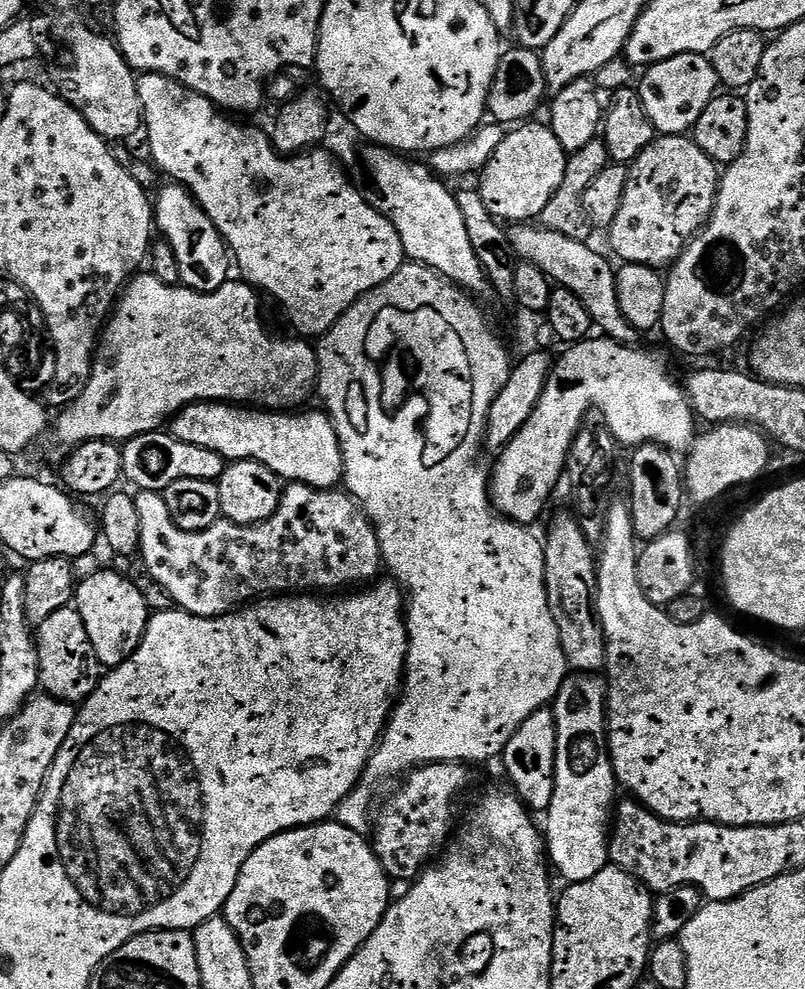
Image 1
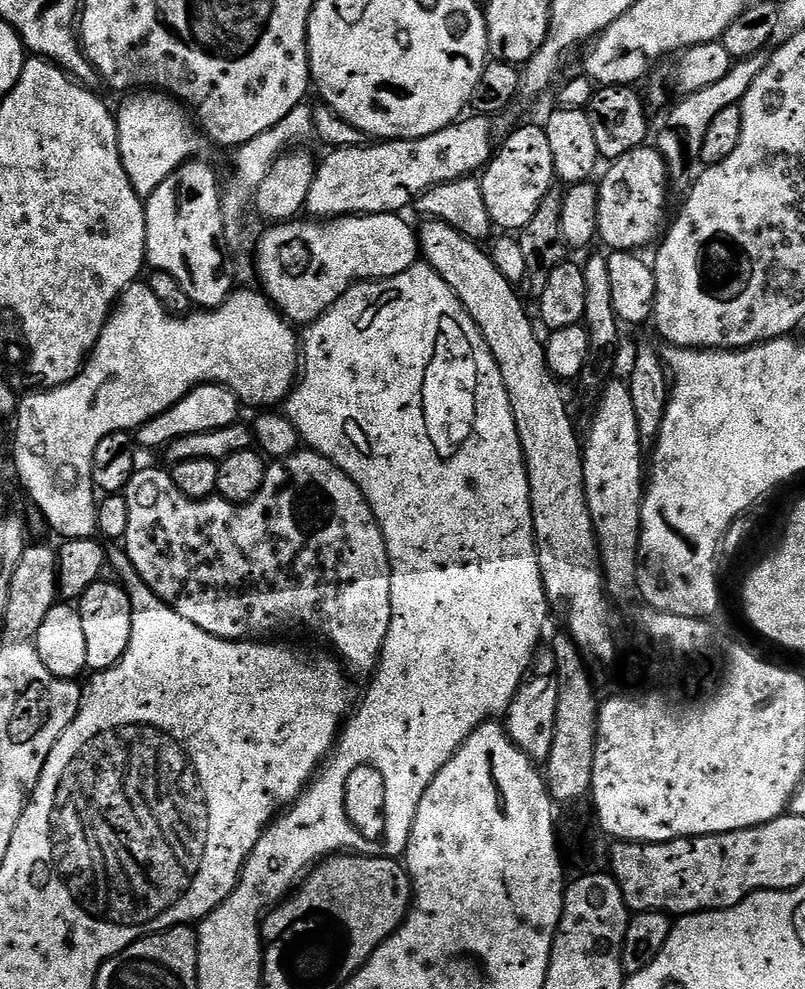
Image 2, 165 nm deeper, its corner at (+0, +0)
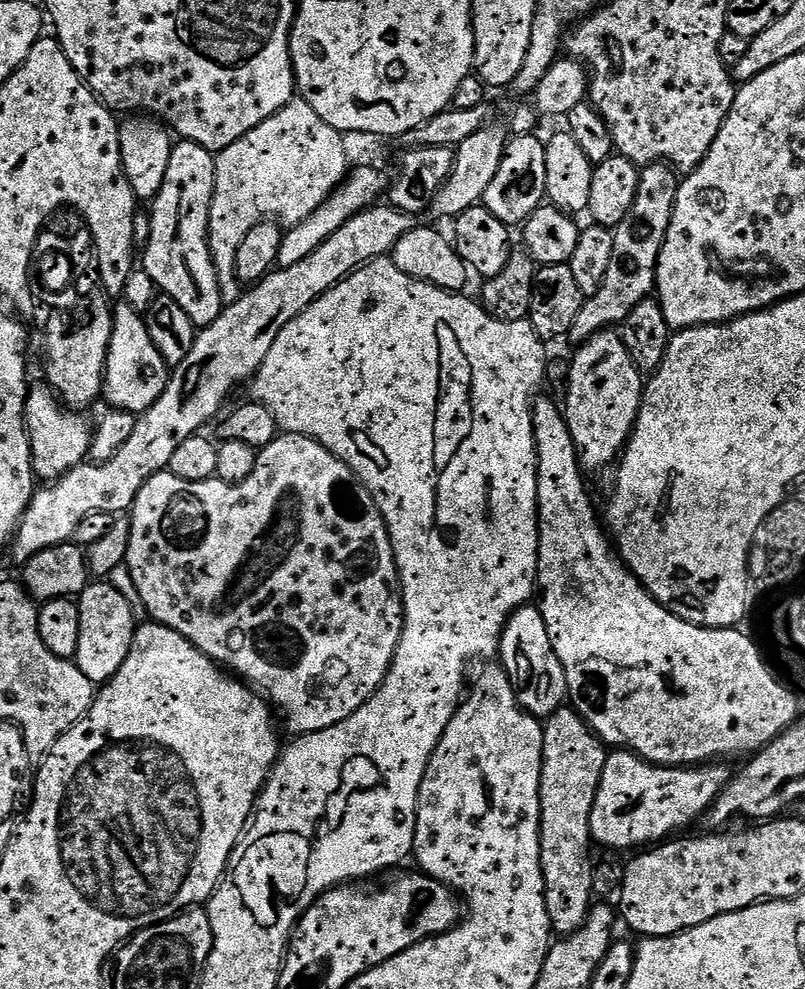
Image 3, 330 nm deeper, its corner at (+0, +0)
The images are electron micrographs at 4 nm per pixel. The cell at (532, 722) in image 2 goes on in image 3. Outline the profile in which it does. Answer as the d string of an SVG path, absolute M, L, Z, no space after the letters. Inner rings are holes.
M539 607L517 608L508 619L500 635L498 660L514 686L516 700L531 716L547 718L565 707L569 699L566 670L562 670L562 662L558 662L554 646L550 646L550 633L546 630Z

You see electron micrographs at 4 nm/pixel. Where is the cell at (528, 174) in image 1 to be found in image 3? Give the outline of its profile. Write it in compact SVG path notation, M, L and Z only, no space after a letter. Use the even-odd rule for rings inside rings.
M536 134L513 135L507 141L502 166L494 174L482 201L483 207L494 214L503 224L509 226L523 225L524 221L534 214L544 203L548 194L546 190L546 144Z

